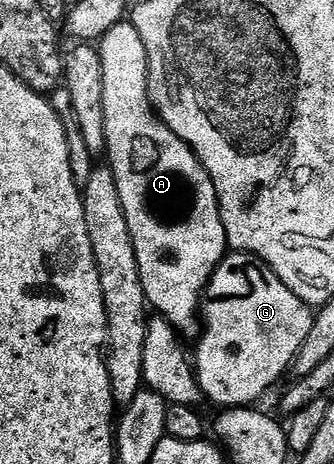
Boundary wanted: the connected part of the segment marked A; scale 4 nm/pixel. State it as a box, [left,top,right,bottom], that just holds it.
[98,21,229,333]

